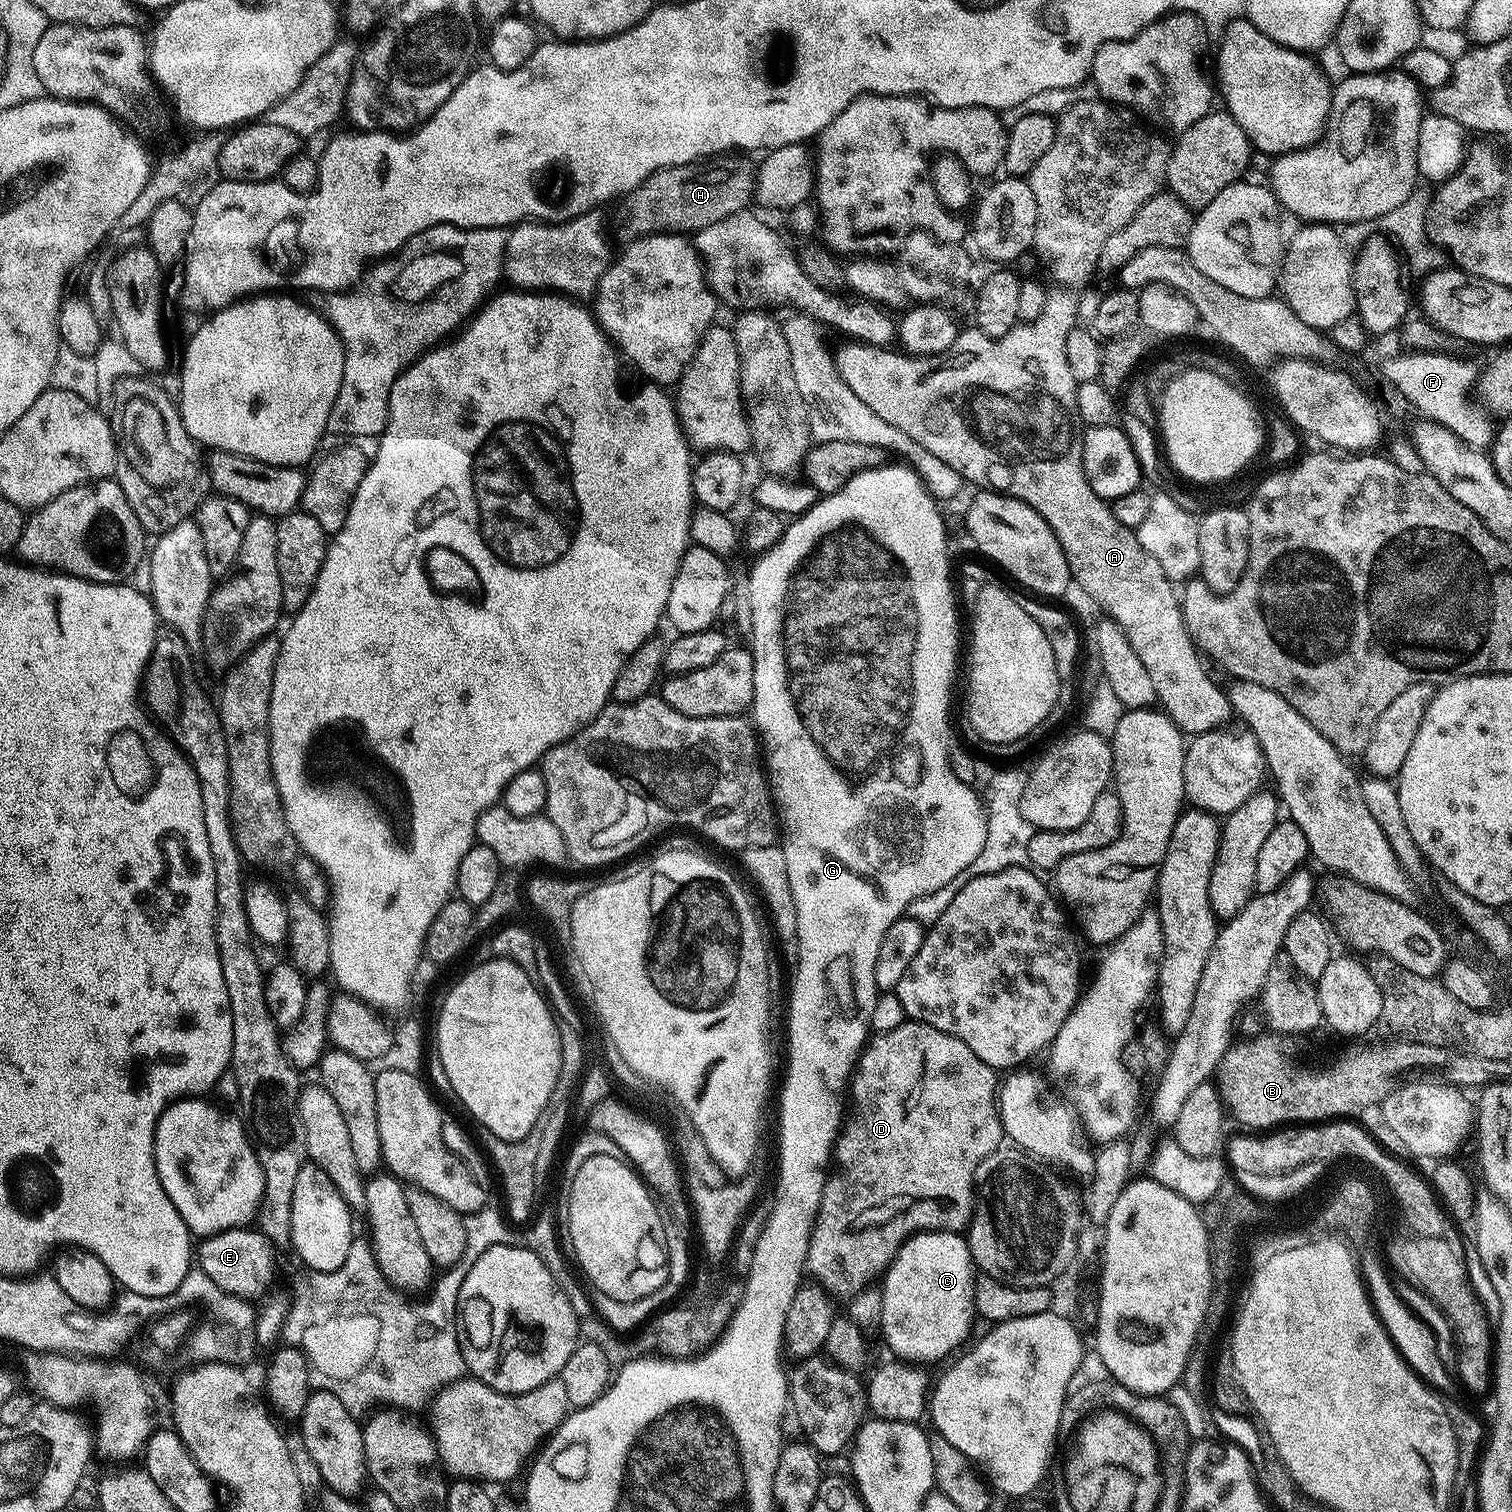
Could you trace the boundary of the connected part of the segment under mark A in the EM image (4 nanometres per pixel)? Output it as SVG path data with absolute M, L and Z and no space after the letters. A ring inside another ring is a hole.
M1049 299L1045 306L1045 312L1037 321L1032 323L1017 323L1016 327L1011 328L1004 336L994 339L991 336L985 336L979 328L969 326L968 329L961 331L956 337L956 341L944 352L938 353L936 356L914 356L905 354L903 351L897 350L892 352L888 348L876 348L873 344L863 342L844 342L840 349L836 352L836 372L840 375L840 380L849 388L851 395L857 400L861 400L882 420L889 423L890 426L896 426L907 435L914 438L919 445L930 450L931 454L946 462L947 466L956 470L964 482L969 485L980 484L985 480L987 487L993 492L1003 492L1019 500L1025 500L1039 516L1047 522L1050 530L1054 532L1058 538L1058 542L1062 546L1062 550L1066 554L1066 562L1068 569L1072 572L1072 579L1075 587L1080 587L1098 607L1101 608L1105 617L1113 620L1121 630L1126 634L1126 638L1130 642L1130 646L1134 646L1134 654L1138 654L1142 666L1146 666L1146 674L1150 674L1150 682L1154 682L1154 690L1156 691L1156 699L1159 707L1167 712L1168 717L1180 727L1180 731L1185 734L1199 734L1201 732L1211 732L1217 729L1221 724L1220 720L1224 720L1230 716L1230 696L1227 691L1224 692L1208 677L1208 672L1204 669L1205 661L1202 659L1201 653L1195 644L1192 643L1192 636L1189 635L1184 625L1184 615L1180 609L1181 597L1174 589L1173 581L1166 578L1166 570L1162 570L1162 566L1158 566L1158 558L1154 558L1146 550L1142 550L1142 546L1138 542L1135 531L1126 526L1122 526L1122 522L1118 522L1118 518L1114 518L1112 513L1112 505L1109 501L1104 500L1098 494L1094 494L1092 487L1088 485L1088 479L1084 473L1084 463L1082 462L1082 446L1084 445L1085 429L1082 427L1081 418L1079 416L1078 402L1076 401L1076 389L1078 382L1074 378L1074 374L1070 374L1070 362L1066 362L1066 338L1070 334L1070 330L1077 323L1076 320L1076 304L1072 300L1056 300Z

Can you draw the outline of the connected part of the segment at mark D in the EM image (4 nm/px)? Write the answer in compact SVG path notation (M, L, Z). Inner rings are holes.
M905 1019L898 1030L890 1030L890 1034L876 1034L869 1039L860 1054L856 1071L850 1081L850 1111L842 1124L842 1131L834 1145L834 1164L841 1168L837 1176L829 1175L824 1182L824 1196L820 1199L820 1211L816 1214L816 1222L812 1225L806 1268L813 1272L815 1281L833 1297L851 1298L856 1292L869 1285L873 1279L883 1277L889 1264L895 1260L898 1250L917 1232L959 1232L967 1229L972 1220L974 1207L974 1185L972 1176L978 1166L991 1152L1001 1147L1005 1139L1004 1128L1000 1125L998 1113L998 1072L986 1066L966 1042L946 1034L942 1030L934 1030L934 1026L923 1024L917 1020Z

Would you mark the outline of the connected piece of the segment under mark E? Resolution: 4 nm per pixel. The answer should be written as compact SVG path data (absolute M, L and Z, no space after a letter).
M237 1227L203 1237L196 1248L196 1264L222 1291L252 1302L263 1297L271 1287L272 1252L272 1245L258 1230Z

